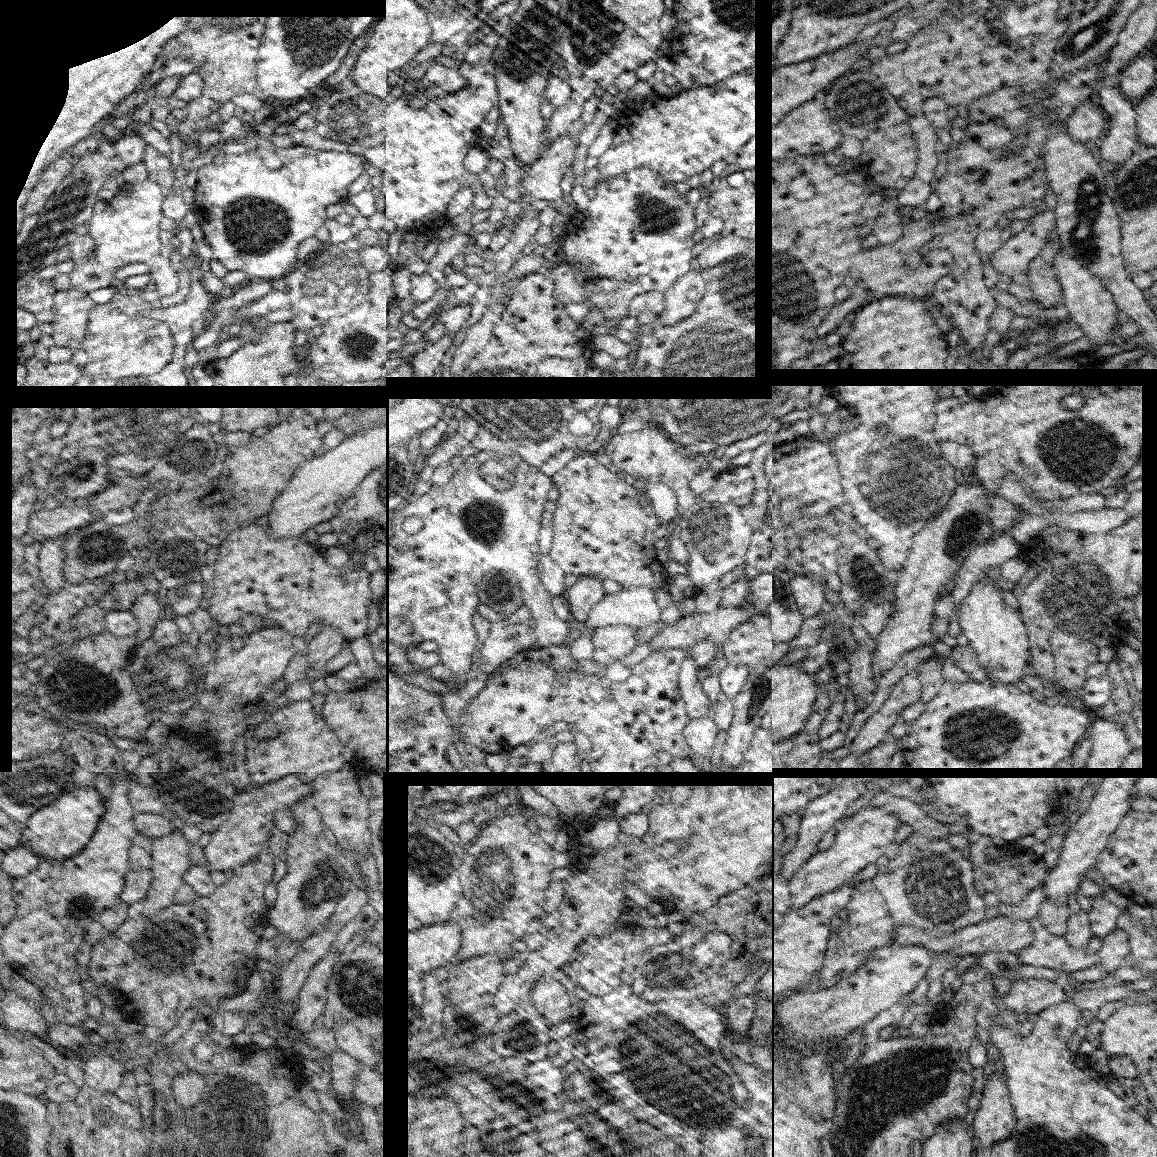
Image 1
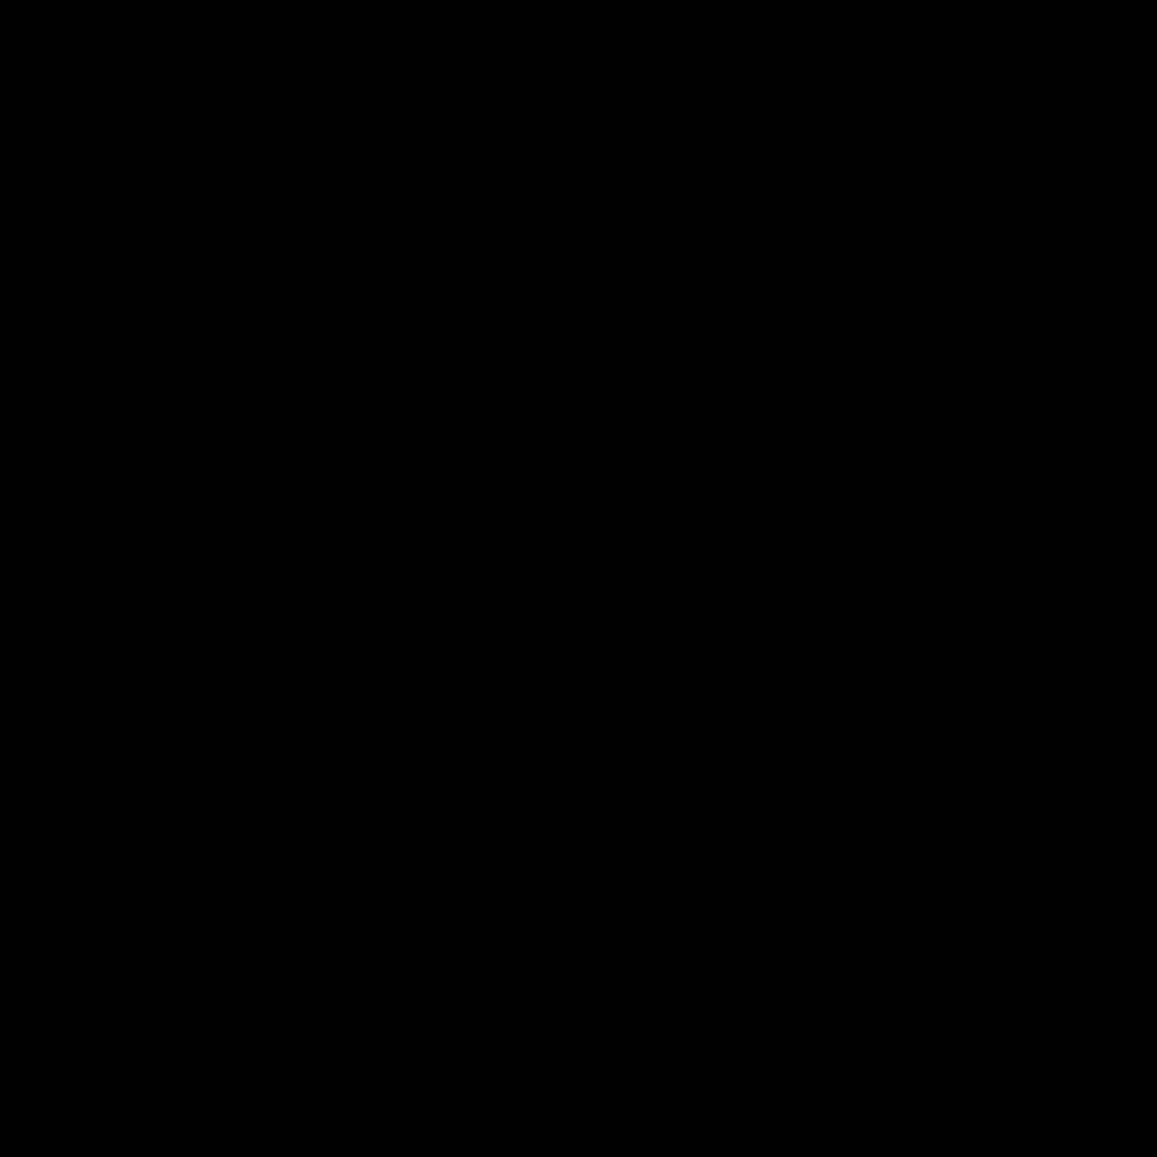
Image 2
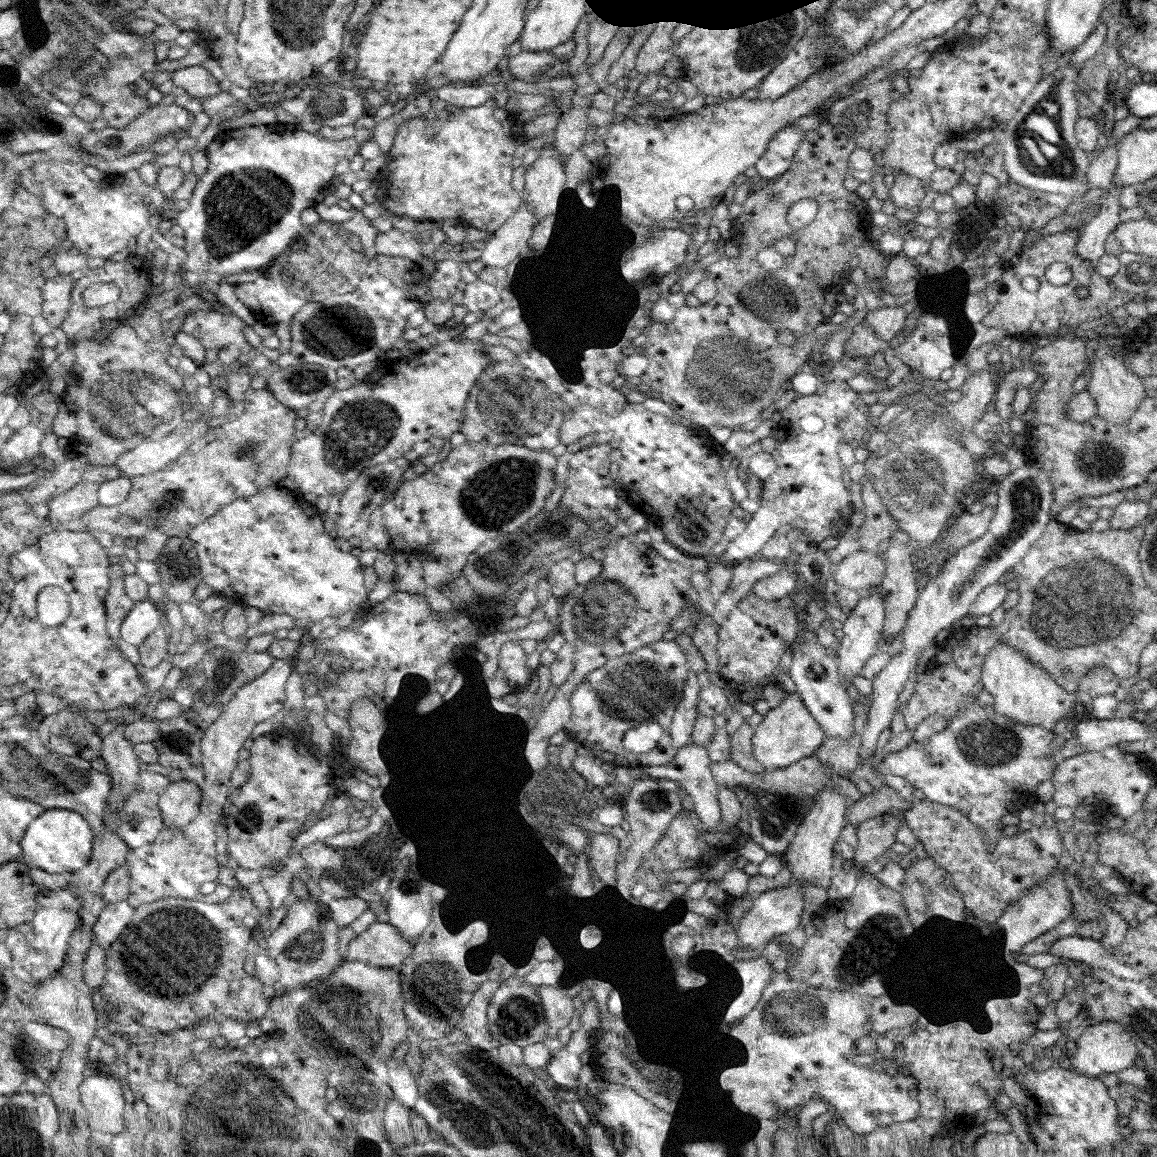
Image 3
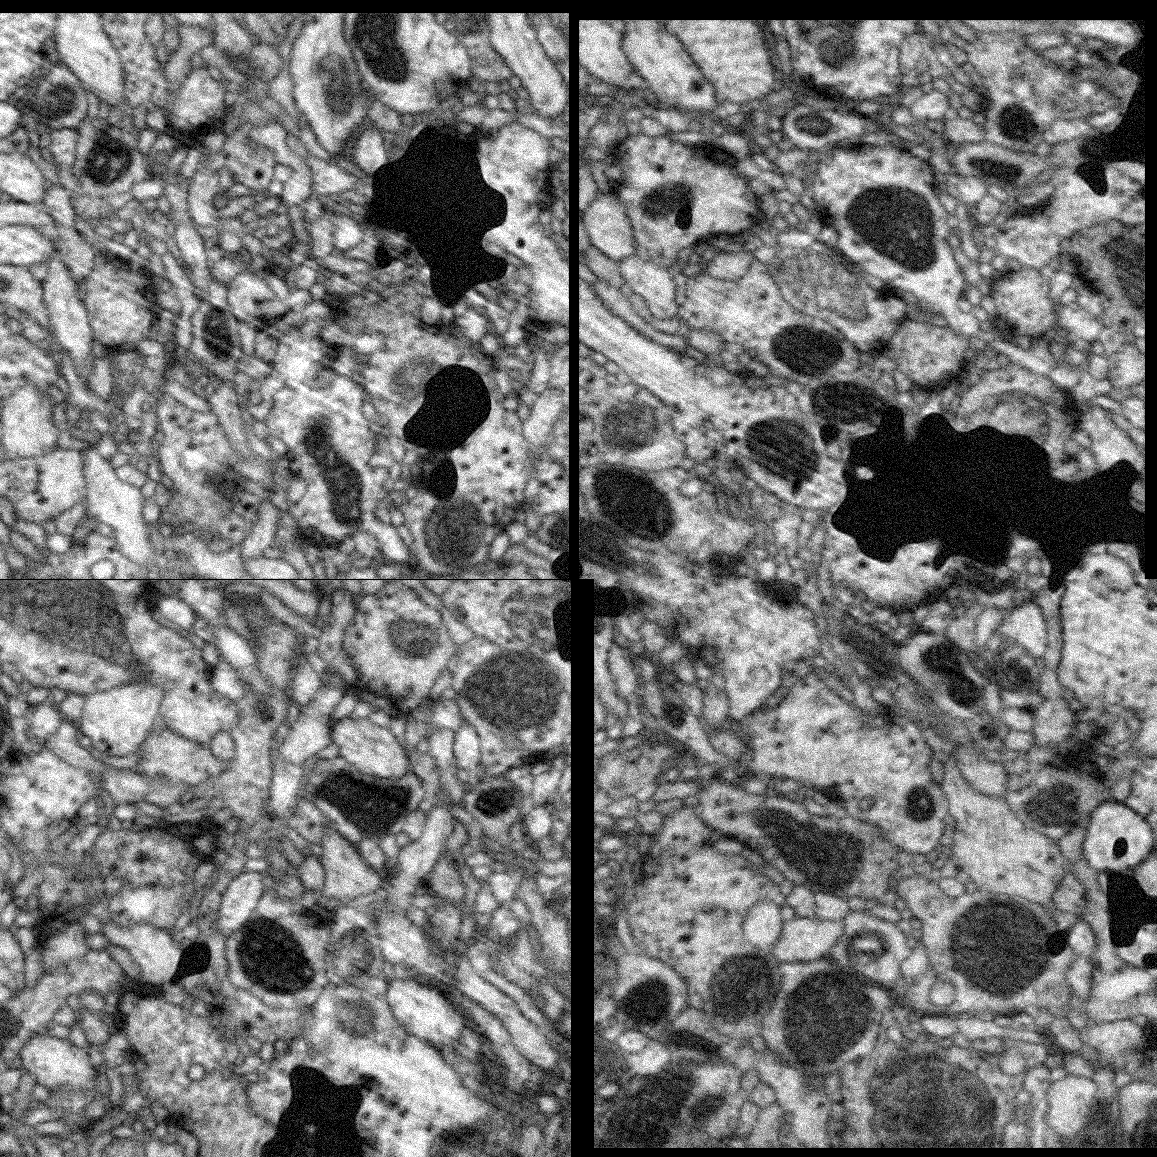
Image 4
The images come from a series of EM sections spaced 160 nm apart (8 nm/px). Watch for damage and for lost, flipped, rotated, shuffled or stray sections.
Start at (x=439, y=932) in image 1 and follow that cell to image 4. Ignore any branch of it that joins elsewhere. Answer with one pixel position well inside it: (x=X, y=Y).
(x=810, y=939)

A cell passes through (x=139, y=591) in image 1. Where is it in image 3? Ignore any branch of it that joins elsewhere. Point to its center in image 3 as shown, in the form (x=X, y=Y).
(x=120, y=606)

